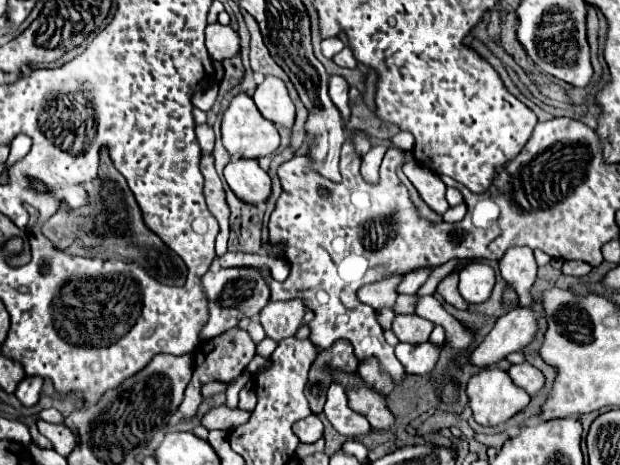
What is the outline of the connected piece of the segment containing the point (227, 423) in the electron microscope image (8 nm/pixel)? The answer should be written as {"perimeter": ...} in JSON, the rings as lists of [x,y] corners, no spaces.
{"perimeter":[[[215,406],[215,408],[211,408],[211,412],[207,412],[201,418],[201,426],[205,426],[207,430],[231,432],[231,430],[235,430],[235,426],[245,424],[247,418],[249,418],[249,412],[245,412],[245,410],[231,410],[227,406]]]}

